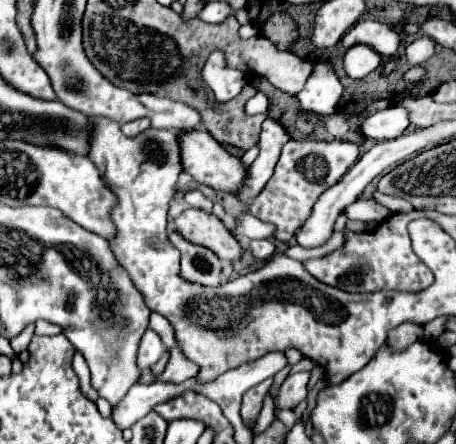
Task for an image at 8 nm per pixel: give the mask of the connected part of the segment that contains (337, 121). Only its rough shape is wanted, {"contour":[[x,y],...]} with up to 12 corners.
{"contour":[[264,77],[267,116],[295,140],[363,140],[357,116],[301,112],[297,98]]}

